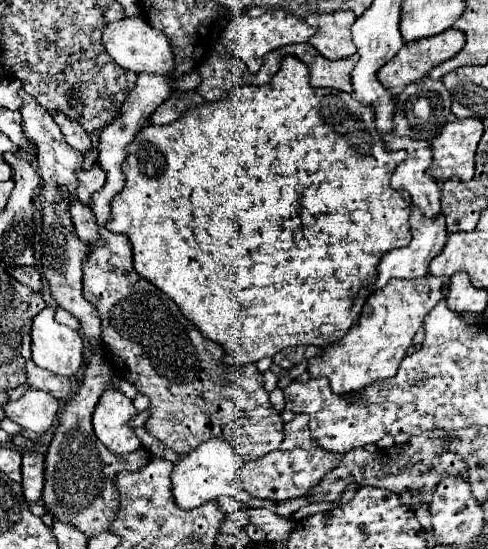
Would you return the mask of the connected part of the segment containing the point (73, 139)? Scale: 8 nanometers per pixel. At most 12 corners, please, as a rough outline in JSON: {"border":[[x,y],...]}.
{"border":[[52,115],[64,139],[74,149],[86,153],[92,149],[88,133],[80,123],[60,115]]}

